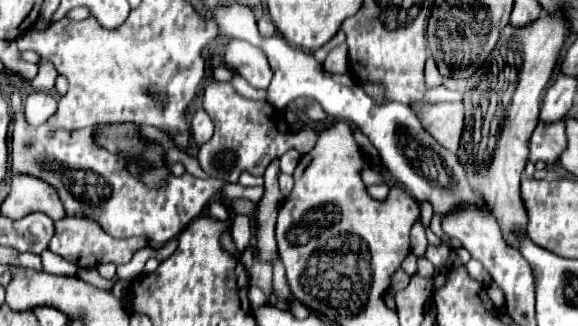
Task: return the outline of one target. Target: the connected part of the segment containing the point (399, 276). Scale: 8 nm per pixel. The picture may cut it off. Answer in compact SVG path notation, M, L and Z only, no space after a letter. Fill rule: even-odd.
M402 269L400 271L396 271L396 275L392 275L392 283L390 283L390 291L400 291L400 289L404 289L406 285L408 285L408 281L410 281L410 275L406 275Z

